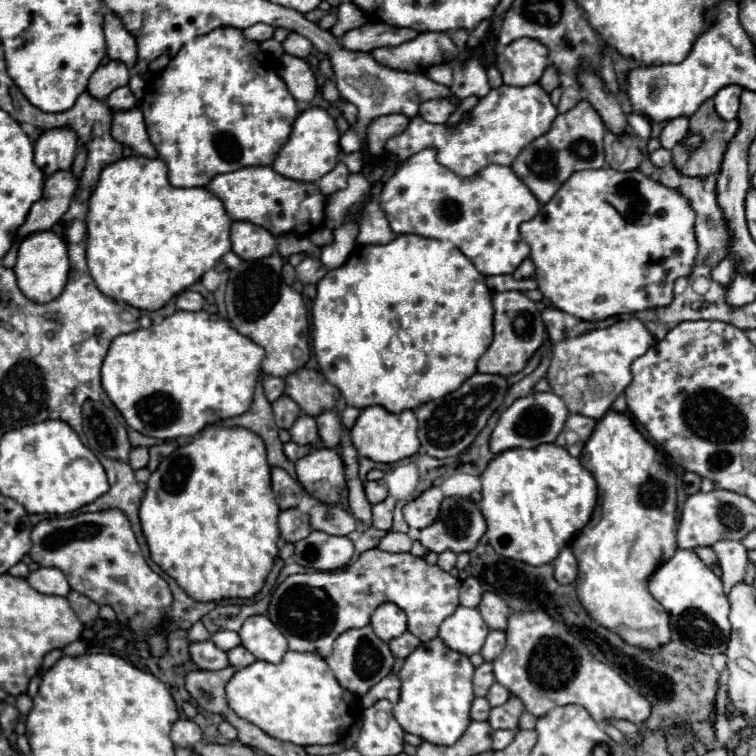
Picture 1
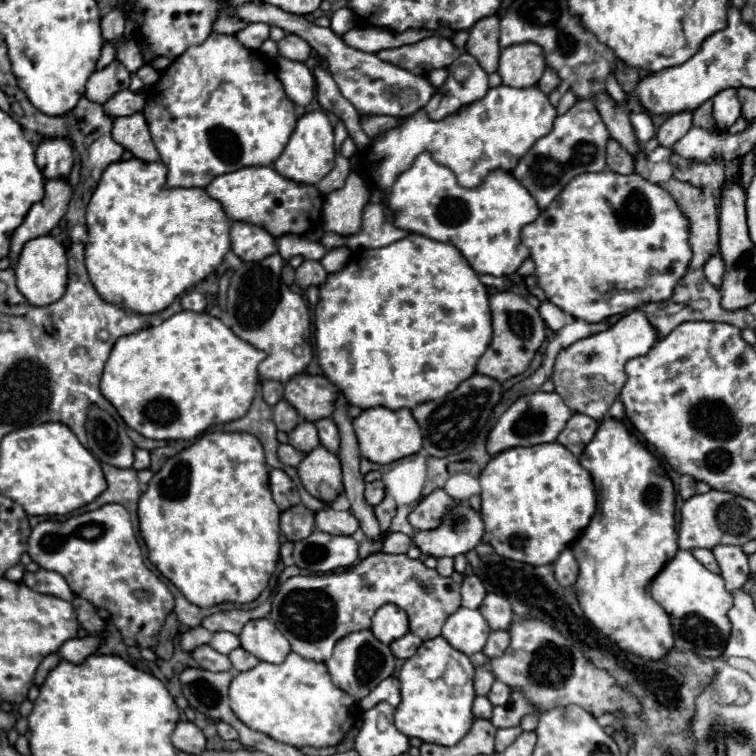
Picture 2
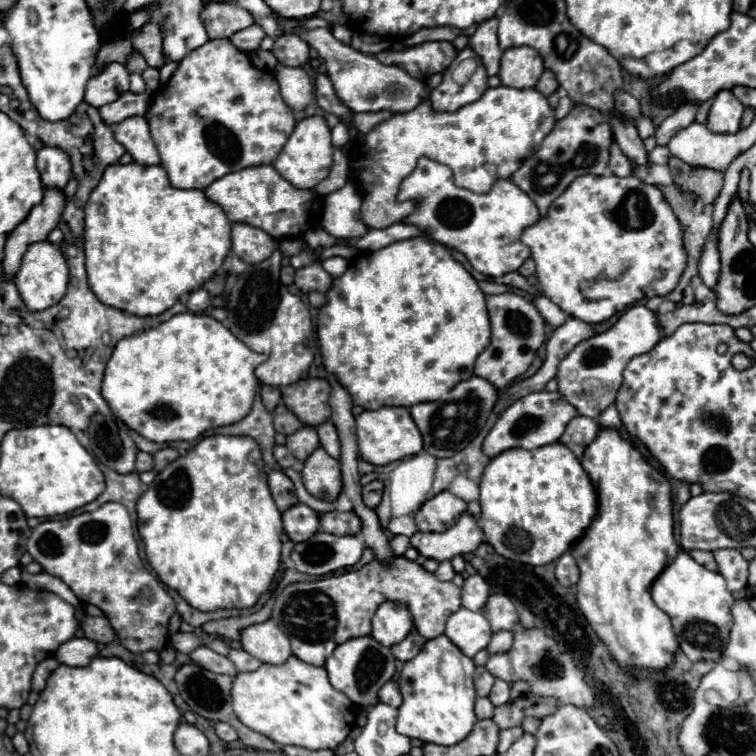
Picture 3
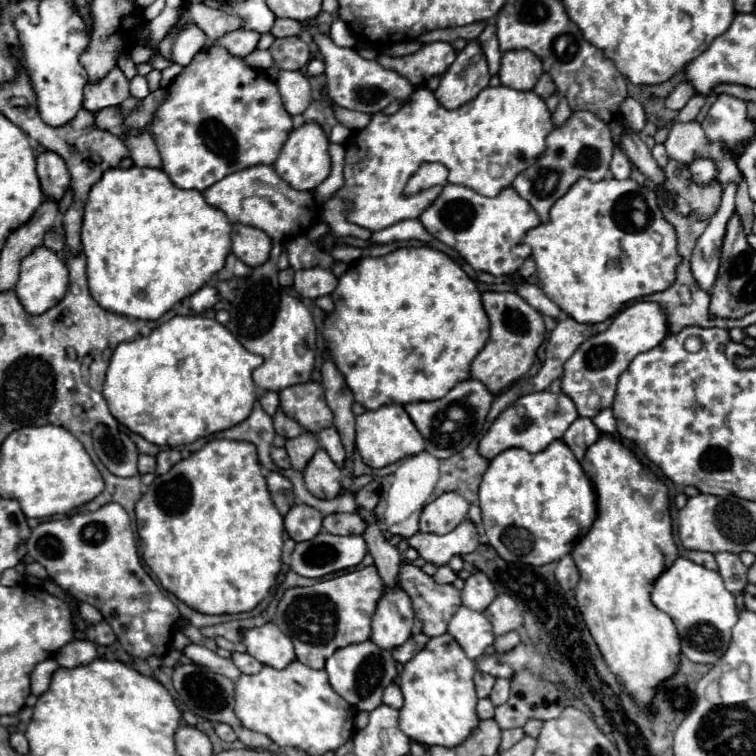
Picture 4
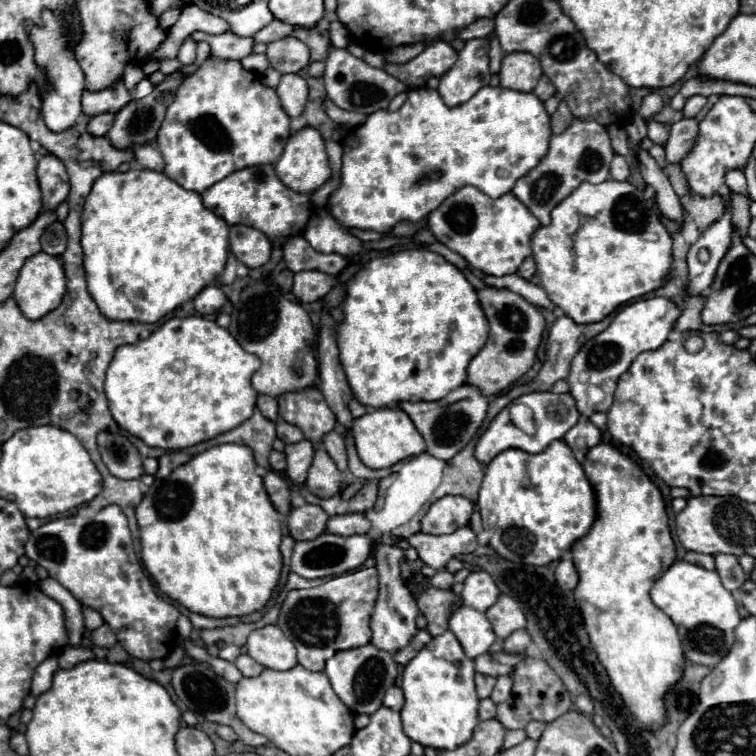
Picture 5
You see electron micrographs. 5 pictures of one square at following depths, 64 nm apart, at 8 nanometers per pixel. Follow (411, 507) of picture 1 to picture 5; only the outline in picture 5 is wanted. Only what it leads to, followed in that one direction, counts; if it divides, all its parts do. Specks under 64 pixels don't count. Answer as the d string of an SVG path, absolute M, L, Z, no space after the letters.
M444 496L436 500L422 518L422 532L452 534L456 528L468 526L474 504L464 496Z

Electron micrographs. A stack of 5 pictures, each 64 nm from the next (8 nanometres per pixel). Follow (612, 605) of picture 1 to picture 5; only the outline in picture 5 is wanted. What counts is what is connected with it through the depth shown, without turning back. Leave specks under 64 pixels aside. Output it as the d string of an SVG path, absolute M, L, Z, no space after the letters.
M602 442L588 450L584 460L584 472L592 484L598 500L598 518L590 532L572 544L572 560L580 574L580 582L574 590L574 598L580 602L584 628L588 630L590 644L596 650L600 664L604 666L610 684L624 700L626 708L644 726L644 730L658 730L666 722L664 694L684 674L684 652L674 622L650 600L650 588L654 580L674 564L676 548L670 536L664 500L658 486L616 446Z

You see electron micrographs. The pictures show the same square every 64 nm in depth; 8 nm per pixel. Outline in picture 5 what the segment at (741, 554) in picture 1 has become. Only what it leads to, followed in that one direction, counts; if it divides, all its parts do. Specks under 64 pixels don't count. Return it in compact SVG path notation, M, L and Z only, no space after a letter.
M716 554L714 558L716 558L716 572L718 572L724 588L730 592L736 592L748 580L748 576L744 574L744 570L738 564L738 558L730 556L730 554Z

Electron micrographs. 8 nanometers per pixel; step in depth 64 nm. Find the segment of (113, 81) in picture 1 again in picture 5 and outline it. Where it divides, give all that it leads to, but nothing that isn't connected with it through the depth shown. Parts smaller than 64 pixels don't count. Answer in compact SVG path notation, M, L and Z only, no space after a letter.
M118 82L114 88L100 90L100 92L84 92L82 96L82 112L90 118L112 112L116 114L130 102L130 94L124 88L122 82Z

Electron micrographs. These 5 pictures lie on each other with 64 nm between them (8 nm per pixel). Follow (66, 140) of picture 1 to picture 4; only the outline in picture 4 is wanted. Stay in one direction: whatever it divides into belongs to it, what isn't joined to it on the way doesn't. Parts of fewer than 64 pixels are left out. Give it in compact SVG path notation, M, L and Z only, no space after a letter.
M42 152L38 156L38 178L44 196L54 202L58 202L70 186L70 174L66 162L56 152Z

